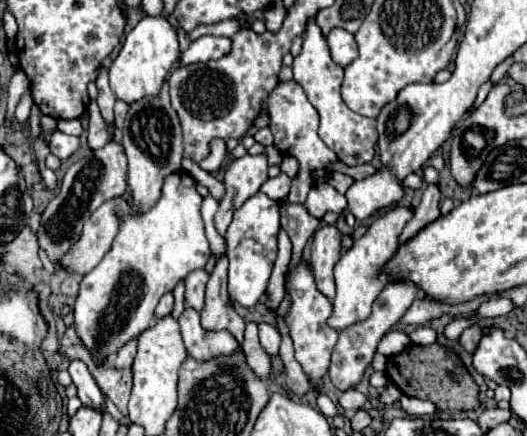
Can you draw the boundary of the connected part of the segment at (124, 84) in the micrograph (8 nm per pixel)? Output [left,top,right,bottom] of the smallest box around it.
[110,16,180,104]

